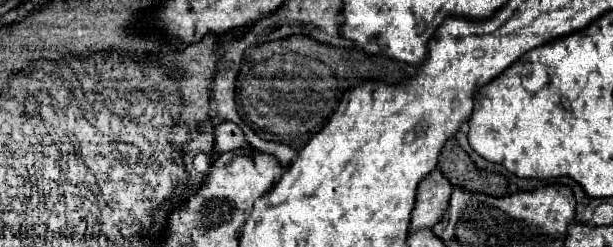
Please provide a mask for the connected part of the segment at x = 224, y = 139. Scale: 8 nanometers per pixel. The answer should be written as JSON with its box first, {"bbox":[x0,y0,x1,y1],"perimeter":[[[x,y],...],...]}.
{"bbox":[215,122,247,152],"perimeter":[[[221,122],[215,126],[215,152],[227,152],[243,148],[247,142],[243,138],[243,132],[239,132],[239,126],[233,122]]]}

